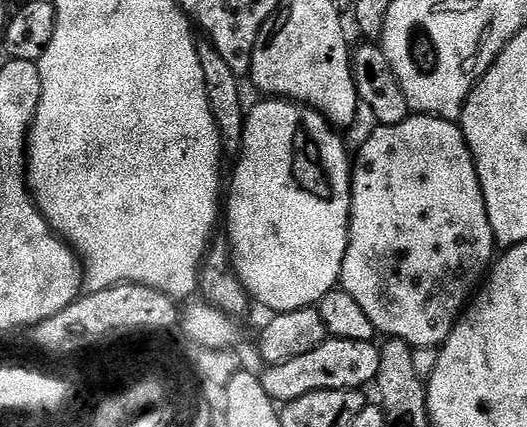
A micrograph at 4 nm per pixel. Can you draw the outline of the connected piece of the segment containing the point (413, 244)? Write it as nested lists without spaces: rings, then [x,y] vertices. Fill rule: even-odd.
[[[409,115],[404,121],[396,125],[376,124],[374,128],[375,130],[364,139],[359,154],[356,152],[353,157],[351,226],[349,227],[345,259],[339,276],[341,288],[349,295],[353,295],[353,299],[357,299],[358,305],[365,310],[365,315],[369,315],[369,320],[373,322],[376,334],[387,339],[403,340],[415,349],[434,349],[442,346],[448,335],[453,331],[455,322],[459,320],[468,302],[472,300],[477,286],[484,280],[485,274],[496,256],[497,242],[493,235],[493,227],[489,223],[489,211],[485,203],[485,195],[483,189],[479,186],[479,176],[471,148],[467,146],[462,128],[456,122],[446,121],[440,117]]]

